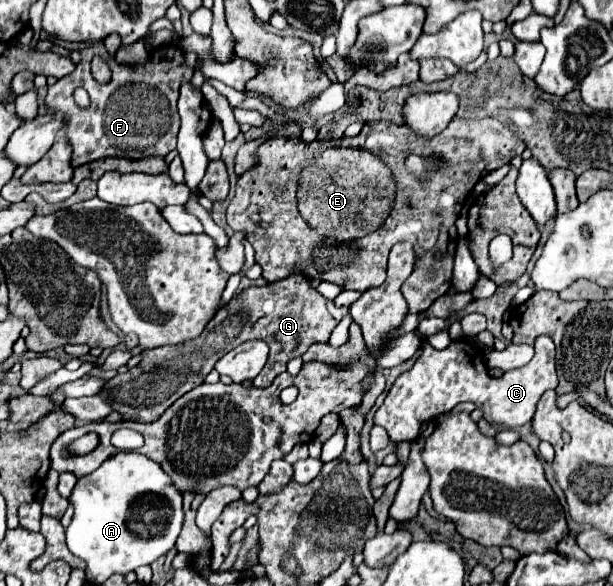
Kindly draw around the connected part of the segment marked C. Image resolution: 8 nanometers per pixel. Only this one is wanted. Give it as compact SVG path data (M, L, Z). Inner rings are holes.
M549 336L537 338L535 356L529 364L509 370L501 378L493 378L487 372L483 352L467 340L453 340L445 350L435 350L431 344L423 342L419 352L421 356L413 362L413 366L393 382L385 402L377 408L373 418L375 424L387 430L393 442L417 440L423 422L435 420L459 402L473 402L479 410L483 410L483 420L495 428L521 428L533 418L541 394L557 386L555 344Z

